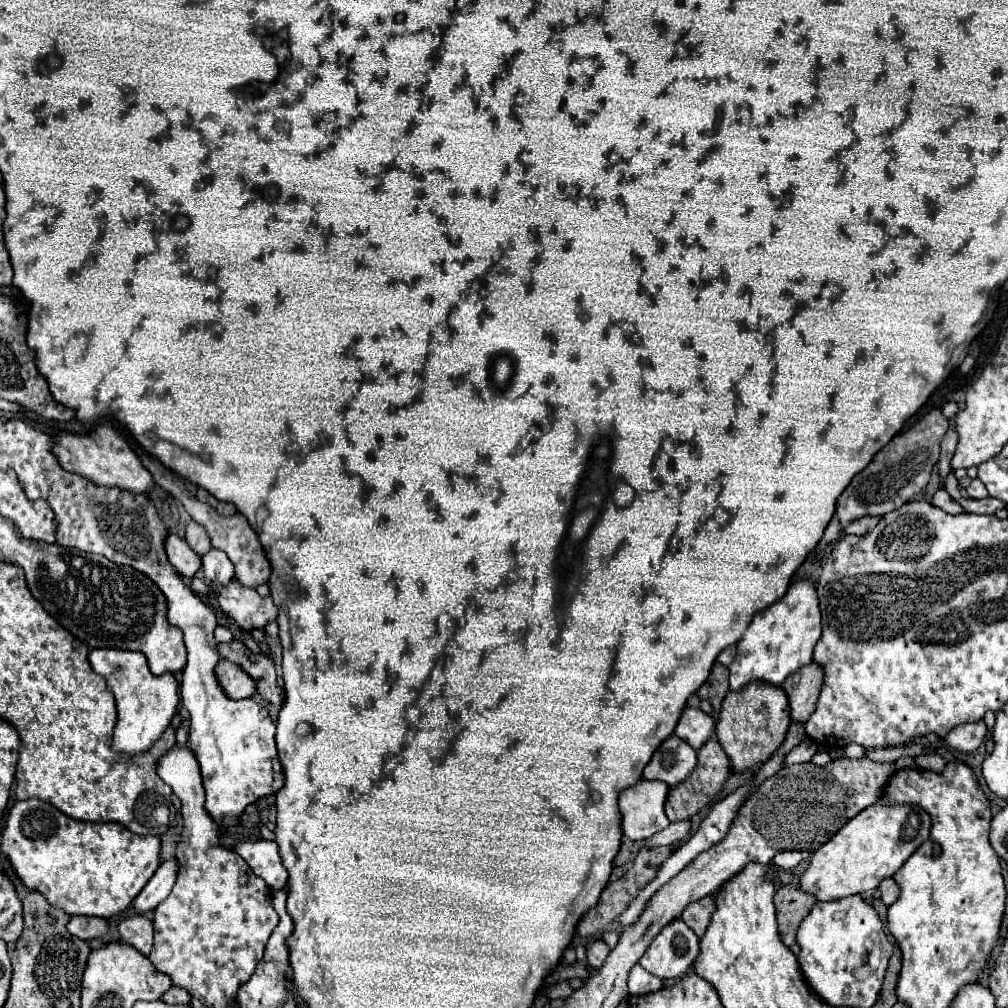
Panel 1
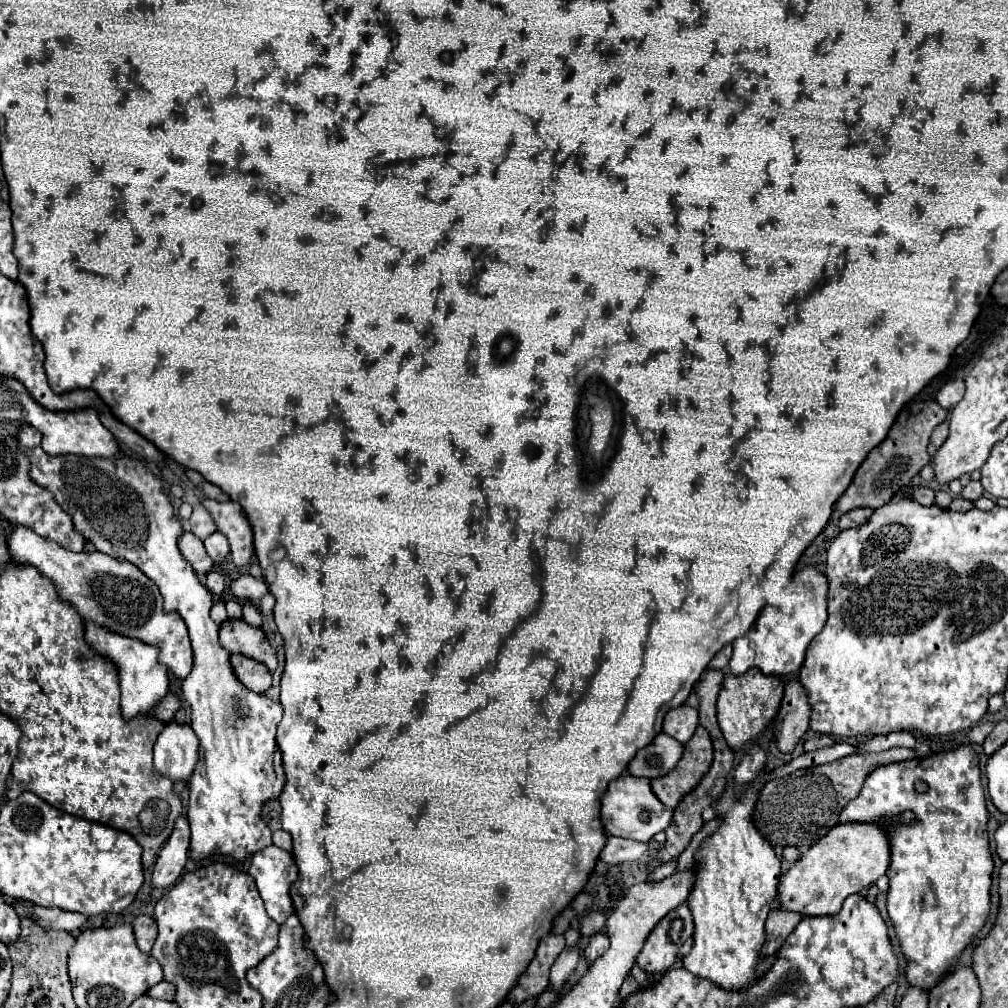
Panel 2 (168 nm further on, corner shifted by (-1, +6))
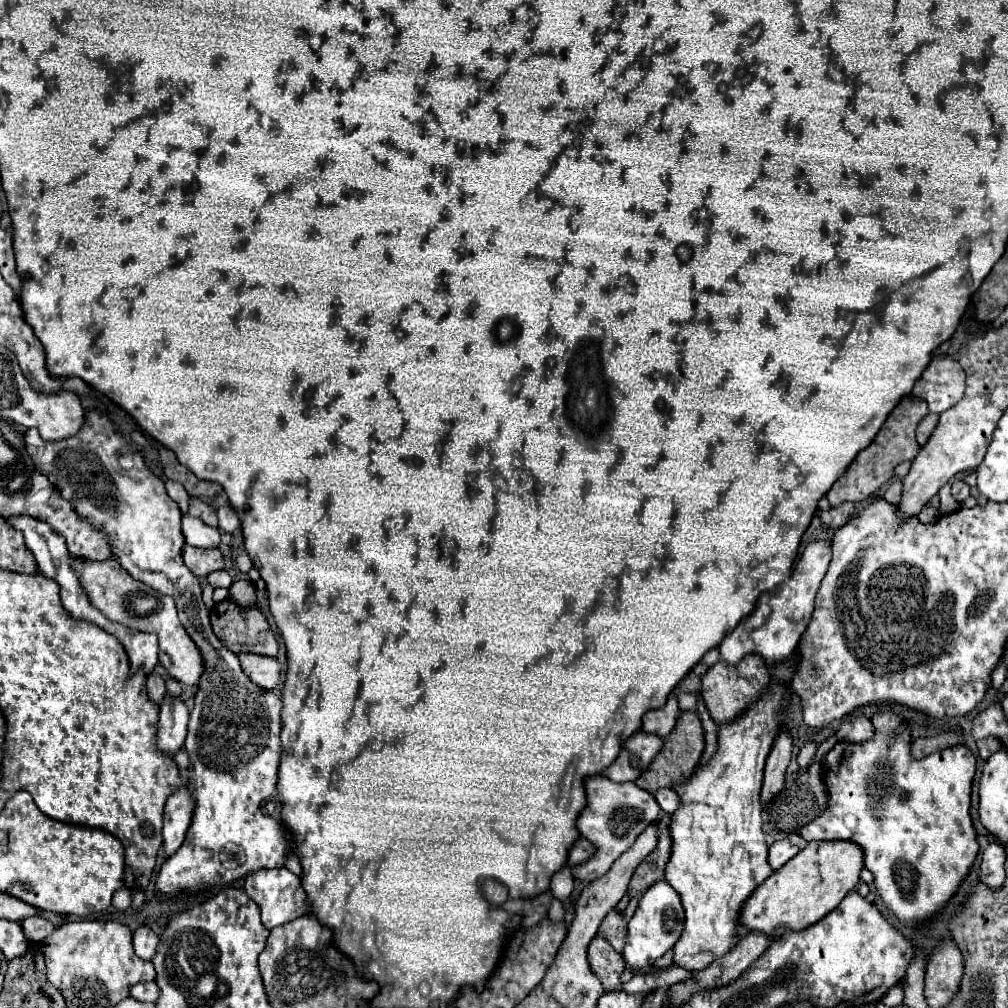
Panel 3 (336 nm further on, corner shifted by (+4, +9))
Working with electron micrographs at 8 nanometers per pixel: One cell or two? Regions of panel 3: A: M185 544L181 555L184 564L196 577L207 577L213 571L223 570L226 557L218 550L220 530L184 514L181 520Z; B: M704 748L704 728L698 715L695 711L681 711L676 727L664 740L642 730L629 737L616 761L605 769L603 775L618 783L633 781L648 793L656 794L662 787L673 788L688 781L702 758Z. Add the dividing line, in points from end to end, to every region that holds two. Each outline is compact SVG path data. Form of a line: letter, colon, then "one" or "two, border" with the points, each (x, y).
A: two, border (185, 544), (201, 547), (217, 548)
B: two, border (664, 740), (661, 749), (650, 765), (635, 781)

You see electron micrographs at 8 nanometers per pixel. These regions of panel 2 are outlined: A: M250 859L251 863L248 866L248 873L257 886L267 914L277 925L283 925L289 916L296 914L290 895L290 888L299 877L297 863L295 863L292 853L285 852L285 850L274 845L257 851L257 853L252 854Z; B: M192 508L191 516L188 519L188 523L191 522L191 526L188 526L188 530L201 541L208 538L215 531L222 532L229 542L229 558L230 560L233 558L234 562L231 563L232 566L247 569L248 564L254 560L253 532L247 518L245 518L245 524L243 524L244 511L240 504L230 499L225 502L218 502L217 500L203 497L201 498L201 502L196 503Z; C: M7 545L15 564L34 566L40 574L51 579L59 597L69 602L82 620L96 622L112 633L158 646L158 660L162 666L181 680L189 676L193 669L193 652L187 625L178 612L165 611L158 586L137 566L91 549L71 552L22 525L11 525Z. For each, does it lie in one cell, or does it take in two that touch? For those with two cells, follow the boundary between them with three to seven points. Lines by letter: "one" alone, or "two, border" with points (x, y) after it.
A: one
B: two, border (201, 502), (213, 518), (217, 530)
C: one

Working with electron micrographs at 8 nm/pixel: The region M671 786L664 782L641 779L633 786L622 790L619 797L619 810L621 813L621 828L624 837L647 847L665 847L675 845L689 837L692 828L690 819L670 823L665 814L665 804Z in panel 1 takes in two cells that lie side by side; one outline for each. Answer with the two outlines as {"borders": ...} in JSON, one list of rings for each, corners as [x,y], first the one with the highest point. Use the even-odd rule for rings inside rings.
{"borders":[[[[641,779],[622,790],[619,810],[624,837],[642,843],[669,826],[665,804],[670,787],[664,782]]],[[[690,819],[670,823],[667,828],[657,832],[654,836],[648,837],[648,840],[643,841],[642,846],[647,847],[665,847],[665,845],[675,845],[681,840],[685,840],[689,837],[690,830],[692,828],[692,822]]]]}

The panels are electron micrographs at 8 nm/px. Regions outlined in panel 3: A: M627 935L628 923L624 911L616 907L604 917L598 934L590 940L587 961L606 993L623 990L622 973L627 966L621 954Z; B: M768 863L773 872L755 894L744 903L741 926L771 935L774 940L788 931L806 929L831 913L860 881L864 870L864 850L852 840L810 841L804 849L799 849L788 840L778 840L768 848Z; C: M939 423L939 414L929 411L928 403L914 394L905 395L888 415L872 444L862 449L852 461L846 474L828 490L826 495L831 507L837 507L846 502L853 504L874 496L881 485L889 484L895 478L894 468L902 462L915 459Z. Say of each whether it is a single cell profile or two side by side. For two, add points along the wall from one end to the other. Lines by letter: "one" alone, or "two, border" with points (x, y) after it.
A: two, border (598, 934), (609, 944), (620, 954)
B: two, border (801, 850), (787, 861), (773, 871)
C: two, border (930, 412), (915, 429), (916, 442), (920, 446)

